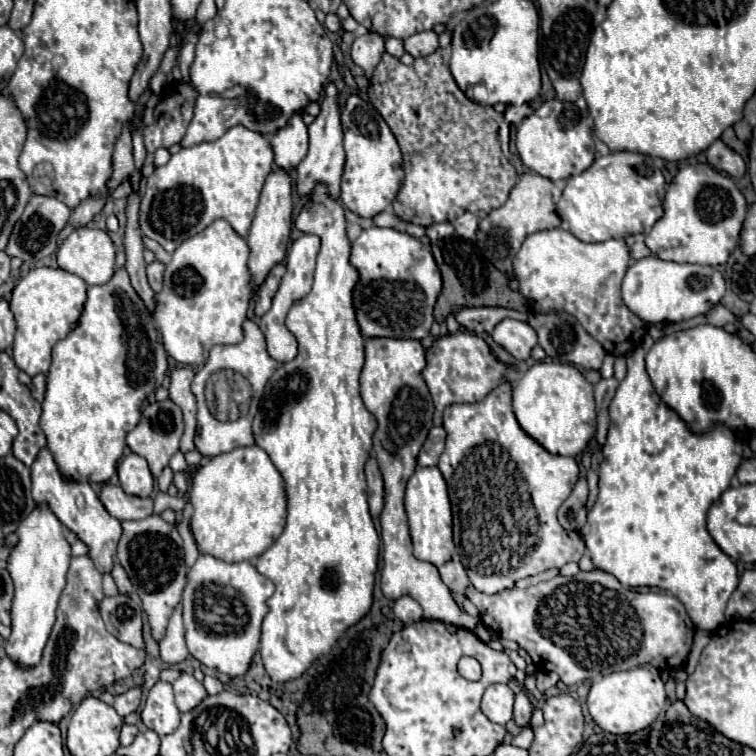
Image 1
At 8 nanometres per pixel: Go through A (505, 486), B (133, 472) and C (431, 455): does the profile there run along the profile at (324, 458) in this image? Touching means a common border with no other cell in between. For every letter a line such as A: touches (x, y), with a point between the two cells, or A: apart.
A: apart
B: apart
C: apart

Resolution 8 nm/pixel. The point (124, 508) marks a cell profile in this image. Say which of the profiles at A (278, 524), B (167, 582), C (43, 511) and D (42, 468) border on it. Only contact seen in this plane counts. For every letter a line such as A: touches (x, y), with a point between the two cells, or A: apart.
A: apart
B: touches (139, 518)
C: apart
D: touches (106, 509)

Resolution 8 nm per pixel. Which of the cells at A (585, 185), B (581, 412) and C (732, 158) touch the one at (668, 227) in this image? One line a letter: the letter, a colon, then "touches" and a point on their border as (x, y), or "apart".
A: touches (662, 210)
B: apart
C: touches (721, 171)

